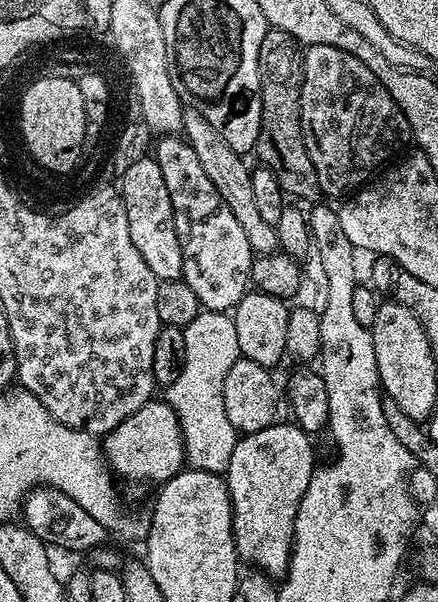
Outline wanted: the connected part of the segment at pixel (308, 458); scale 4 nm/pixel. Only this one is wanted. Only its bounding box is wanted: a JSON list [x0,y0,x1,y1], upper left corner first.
[224,421,316,577]

